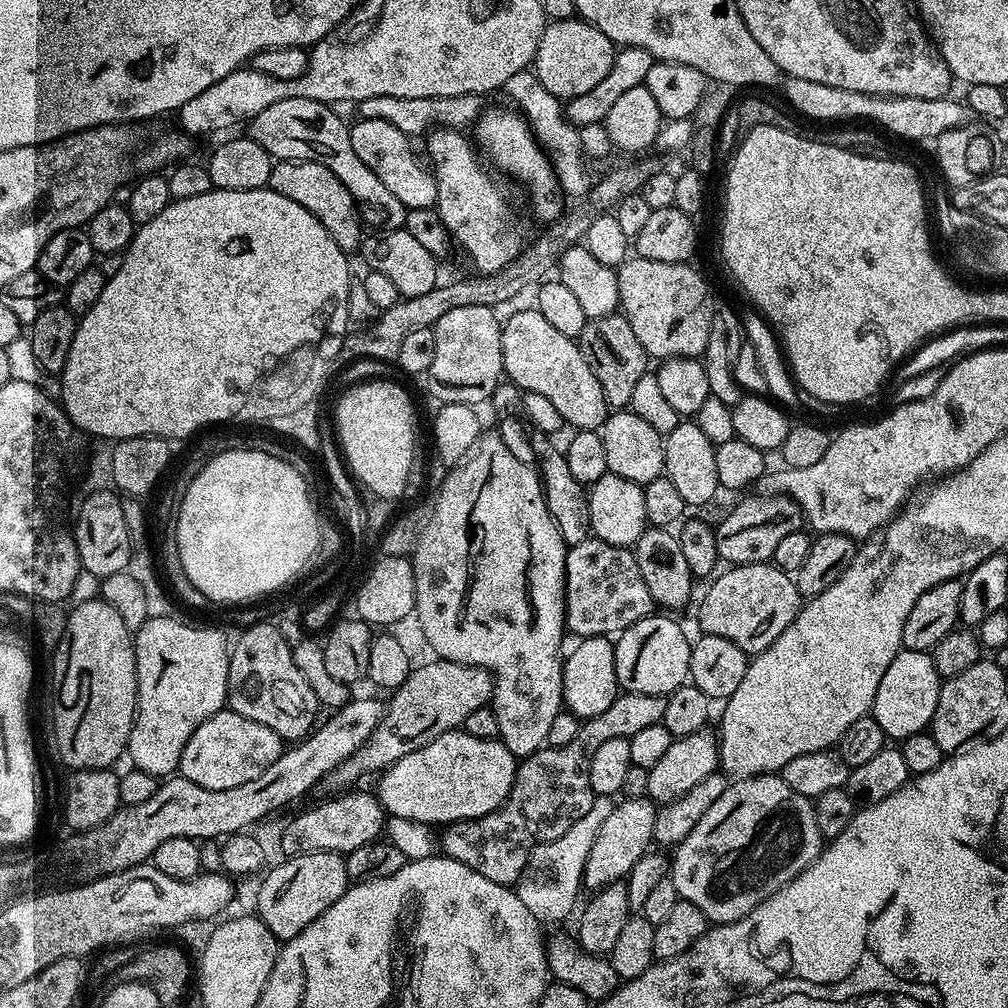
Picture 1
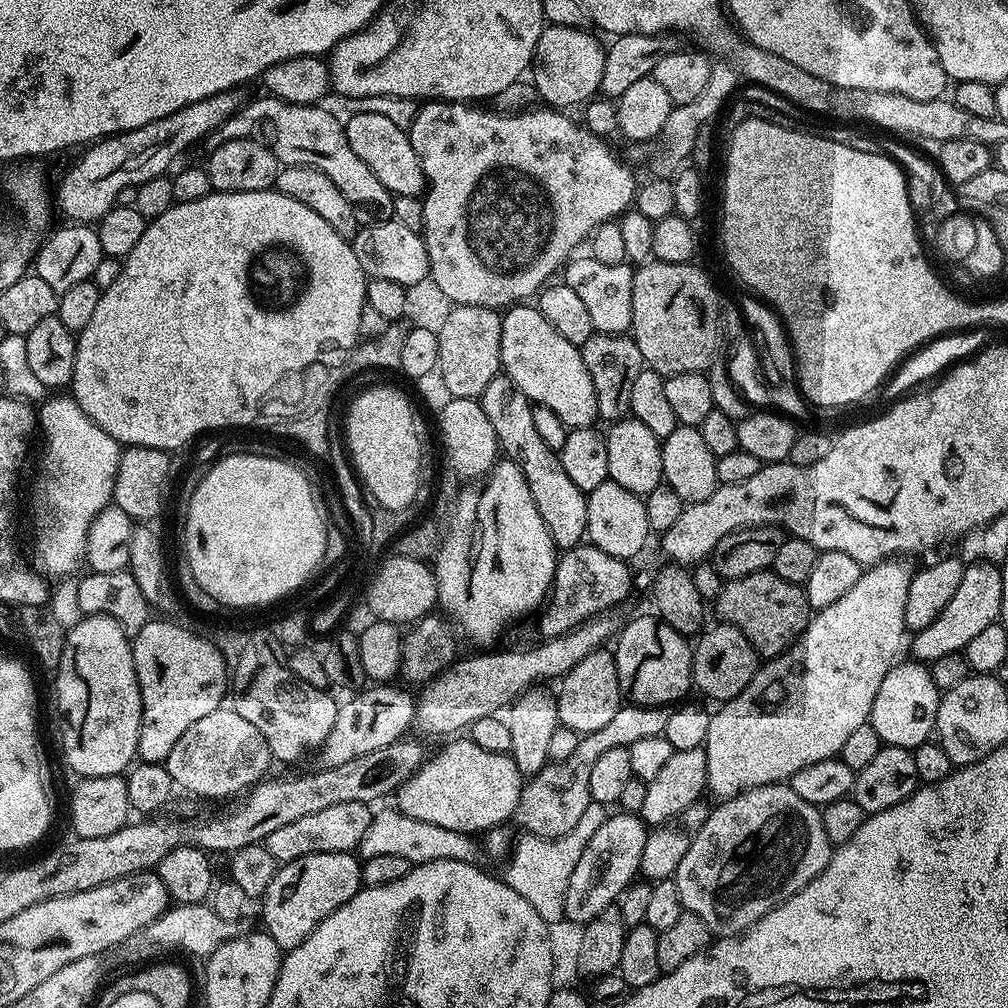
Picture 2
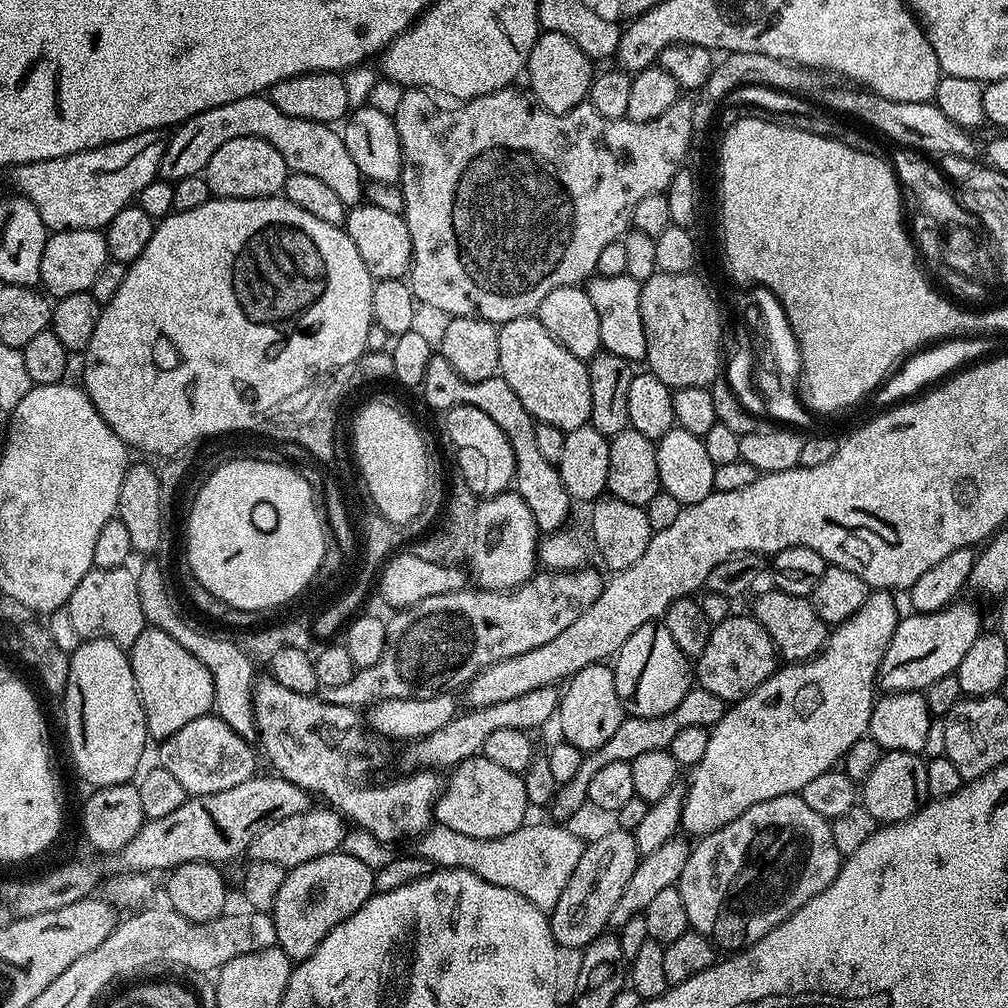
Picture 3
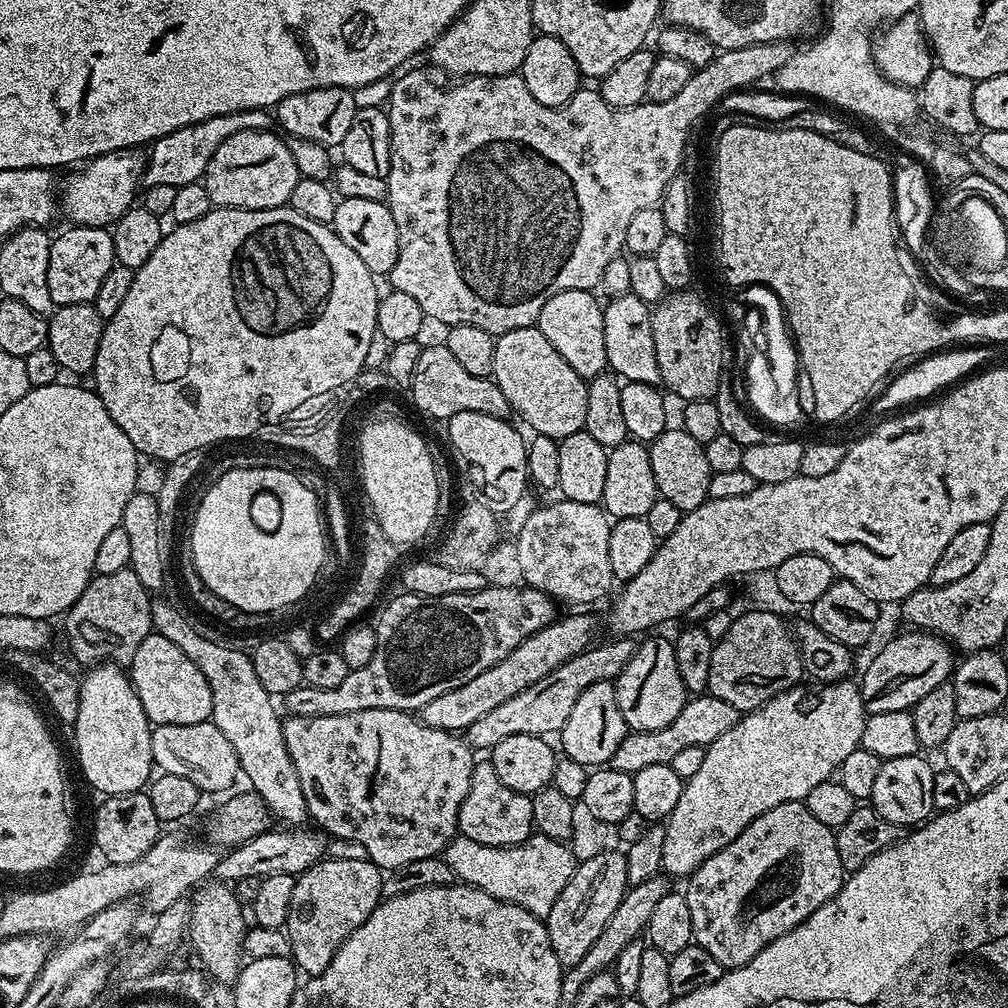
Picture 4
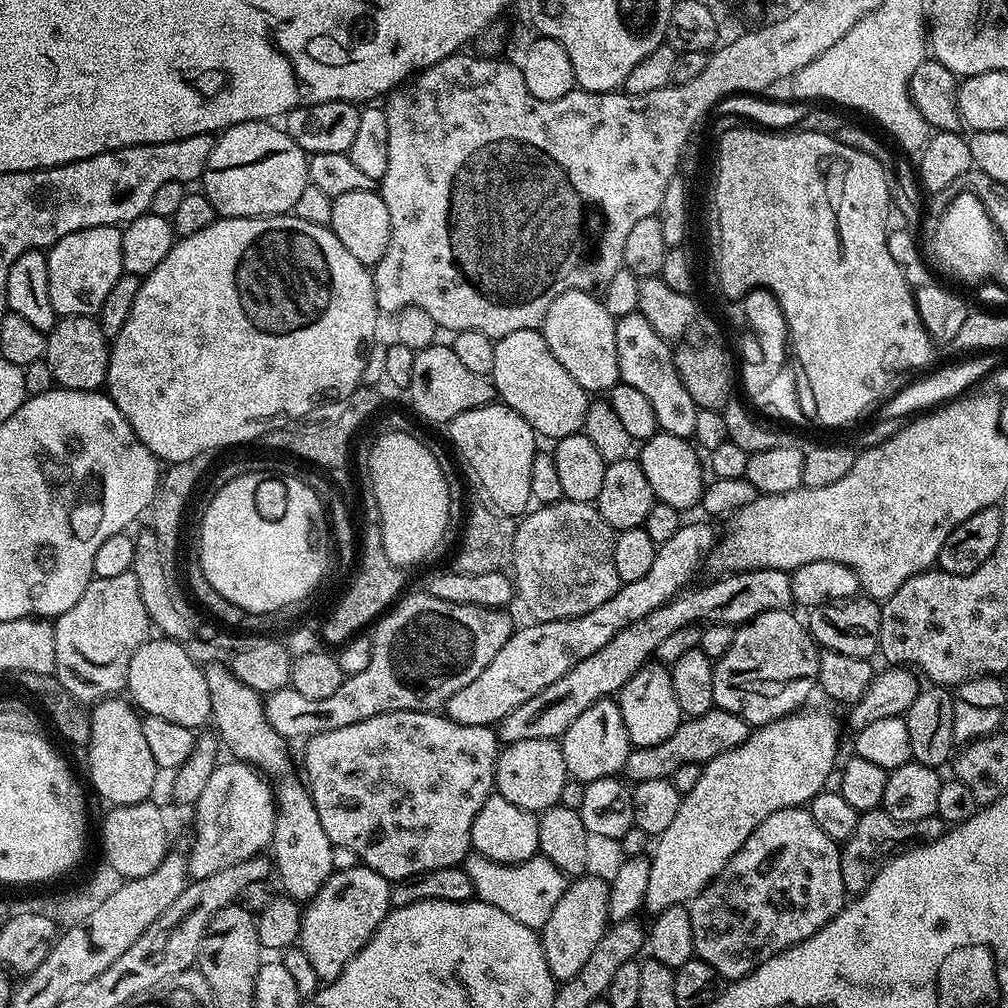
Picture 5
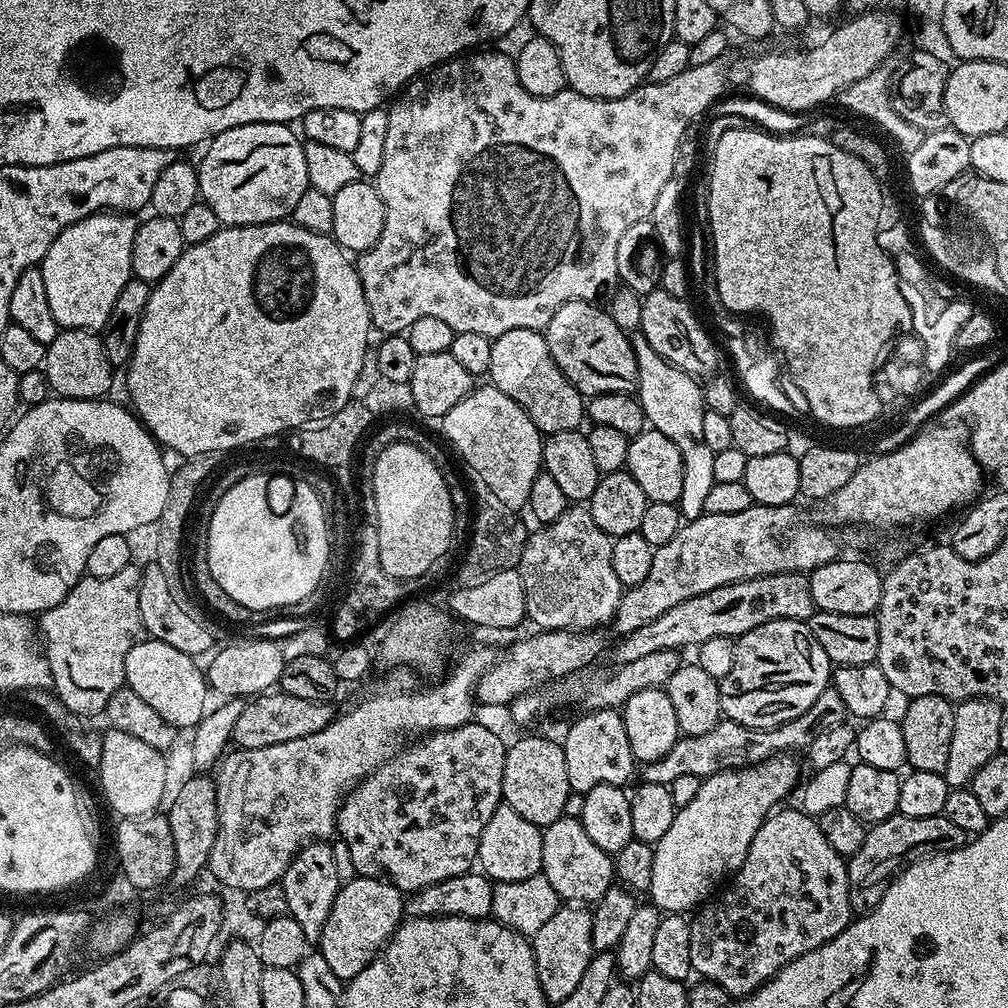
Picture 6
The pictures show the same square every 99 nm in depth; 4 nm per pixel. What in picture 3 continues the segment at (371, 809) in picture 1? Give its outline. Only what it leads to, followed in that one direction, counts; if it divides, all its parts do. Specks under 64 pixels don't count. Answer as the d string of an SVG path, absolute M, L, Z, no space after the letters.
M327 806L309 807L302 814L294 814L290 818L282 818L282 822L274 822L274 826L266 826L254 842L250 842L246 853L249 861L278 862L286 870L298 866L302 862L310 862L310 858L322 858L322 854L341 851L343 838L349 832L349 825L335 808Z

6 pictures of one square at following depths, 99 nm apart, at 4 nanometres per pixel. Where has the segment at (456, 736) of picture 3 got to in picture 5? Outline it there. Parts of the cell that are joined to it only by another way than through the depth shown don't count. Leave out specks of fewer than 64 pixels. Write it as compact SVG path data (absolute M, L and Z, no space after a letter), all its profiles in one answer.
M759 568L749 572L724 574L716 579L720 580L704 584L701 588L689 587L669 604L663 604L658 610L650 610L646 618L630 622L630 626L614 634L614 638L610 638L602 650L590 654L590 658L582 658L582 662L578 662L574 670L562 674L558 682L546 686L546 690L541 690L534 694L534 698L522 702L522 706L510 710L510 714L506 714L506 718L502 718L498 725L499 739L504 744L513 744L526 742L526 738L555 740L563 737L564 731L572 725L574 718L578 718L578 714L582 714L582 710L594 706L594 702L607 700L621 692L639 668L655 657L658 646L670 634L674 634L674 630L691 624L739 626L767 612L782 612L793 607L790 575L782 570Z

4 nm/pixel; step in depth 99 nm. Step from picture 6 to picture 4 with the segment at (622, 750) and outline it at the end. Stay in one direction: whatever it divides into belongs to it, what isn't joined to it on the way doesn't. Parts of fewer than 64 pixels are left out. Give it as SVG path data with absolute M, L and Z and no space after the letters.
M611 680L594 682L594 686L586 686L582 690L578 702L570 710L570 718L566 718L566 726L558 733L559 747L563 755L574 762L582 762L589 766L604 766L611 761L614 750L622 746L622 738L630 729L626 718L622 718L622 710L618 710L616 686Z

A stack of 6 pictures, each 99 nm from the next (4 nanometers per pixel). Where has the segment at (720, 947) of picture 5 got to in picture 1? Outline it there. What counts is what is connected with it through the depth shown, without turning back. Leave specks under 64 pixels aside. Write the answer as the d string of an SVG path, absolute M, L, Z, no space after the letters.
M783 775L746 776L729 783L727 790L702 814L698 826L674 849L670 878L681 900L702 910L712 924L729 924L754 910L820 857L826 841L818 830L813 801L786 786Z

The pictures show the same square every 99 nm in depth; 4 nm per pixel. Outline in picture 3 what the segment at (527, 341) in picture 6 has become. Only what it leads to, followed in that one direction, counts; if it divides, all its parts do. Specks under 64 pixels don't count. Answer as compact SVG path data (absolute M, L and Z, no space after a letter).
M535 315L514 318L499 325L499 330L499 375L510 382L514 394L518 394L532 419L541 424L558 426L564 433L589 423L590 378L587 363L574 358L574 354L558 343Z

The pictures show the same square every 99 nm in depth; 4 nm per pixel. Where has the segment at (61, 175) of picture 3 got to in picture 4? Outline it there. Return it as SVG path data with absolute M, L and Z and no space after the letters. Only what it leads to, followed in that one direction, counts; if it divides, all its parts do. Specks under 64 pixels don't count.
M143 147L123 148L110 154L102 154L87 161L68 181L63 181L58 192L58 204L69 216L73 225L82 228L108 228L122 214L133 207L142 188L146 152Z

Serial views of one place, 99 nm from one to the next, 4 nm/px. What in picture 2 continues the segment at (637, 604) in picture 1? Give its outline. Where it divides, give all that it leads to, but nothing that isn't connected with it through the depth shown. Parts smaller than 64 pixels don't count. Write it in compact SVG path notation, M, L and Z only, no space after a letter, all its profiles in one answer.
M587 542L567 549L556 561L550 595L539 613L539 635L544 638L561 636L587 620L611 613L611 608L632 588L632 572L628 567L625 561Z

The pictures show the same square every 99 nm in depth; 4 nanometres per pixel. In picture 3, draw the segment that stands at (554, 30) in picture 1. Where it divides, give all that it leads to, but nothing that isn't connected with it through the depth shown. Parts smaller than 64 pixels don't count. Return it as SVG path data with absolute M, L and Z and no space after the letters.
M541 31L540 37L534 42L534 50L530 50L530 58L526 69L526 80L528 76L529 84L527 87L530 89L536 103L551 112L574 110L578 105L588 100L588 91L592 85L593 75L594 61L578 46L574 46L574 42L570 42L570 38L566 38L566 34Z

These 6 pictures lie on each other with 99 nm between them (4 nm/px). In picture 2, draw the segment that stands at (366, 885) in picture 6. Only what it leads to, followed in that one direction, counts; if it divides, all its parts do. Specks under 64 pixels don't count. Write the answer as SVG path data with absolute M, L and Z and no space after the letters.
M323 852L306 854L302 858L280 864L274 874L274 882L266 886L262 897L264 924L267 934L278 942L281 950L298 946L338 906L350 902L362 887L360 870L362 864L350 852Z

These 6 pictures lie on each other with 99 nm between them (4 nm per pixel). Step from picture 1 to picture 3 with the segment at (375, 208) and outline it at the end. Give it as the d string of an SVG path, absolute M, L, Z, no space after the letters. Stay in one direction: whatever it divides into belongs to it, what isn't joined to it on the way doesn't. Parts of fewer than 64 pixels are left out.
M264 94L238 98L235 102L226 102L226 106L214 106L179 125L168 136L159 179L175 182L201 175L210 158L214 158L214 150L221 148L222 142L230 142L233 138L258 138L270 142L274 150L282 154L289 172L310 174L326 182L326 186L342 198L345 206L355 206L364 200L366 181L354 158L350 158L343 135L333 125L282 114L282 110L278 110L272 99Z

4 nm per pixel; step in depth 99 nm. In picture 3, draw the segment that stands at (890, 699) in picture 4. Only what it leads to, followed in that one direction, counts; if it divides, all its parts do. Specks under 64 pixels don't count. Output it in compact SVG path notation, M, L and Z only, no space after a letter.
M953 602L937 612L916 612L901 619L880 663L878 688L881 693L920 692L938 682L938 678L956 673L974 638L982 631L979 610L972 604L960 603Z

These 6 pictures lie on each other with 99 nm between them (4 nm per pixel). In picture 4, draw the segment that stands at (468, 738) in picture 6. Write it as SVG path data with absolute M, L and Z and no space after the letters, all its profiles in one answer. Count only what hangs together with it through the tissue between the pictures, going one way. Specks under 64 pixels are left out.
M383 708L382 710L358 710L350 714L330 714L322 718L310 718L309 716L289 715L283 721L284 741L286 750L290 754L290 762L294 762L294 770L298 774L298 782L302 782L302 794L306 798L309 817L314 821L317 829L323 830L329 837L349 839L350 842L364 846L367 859L371 860L381 870L395 870L406 866L410 862L418 862L418 858L430 858L443 853L444 847L458 835L460 823L460 807L470 790L472 770L474 767L474 750L468 745L463 735L447 732L446 730L434 730L426 726L411 712L399 712Z

